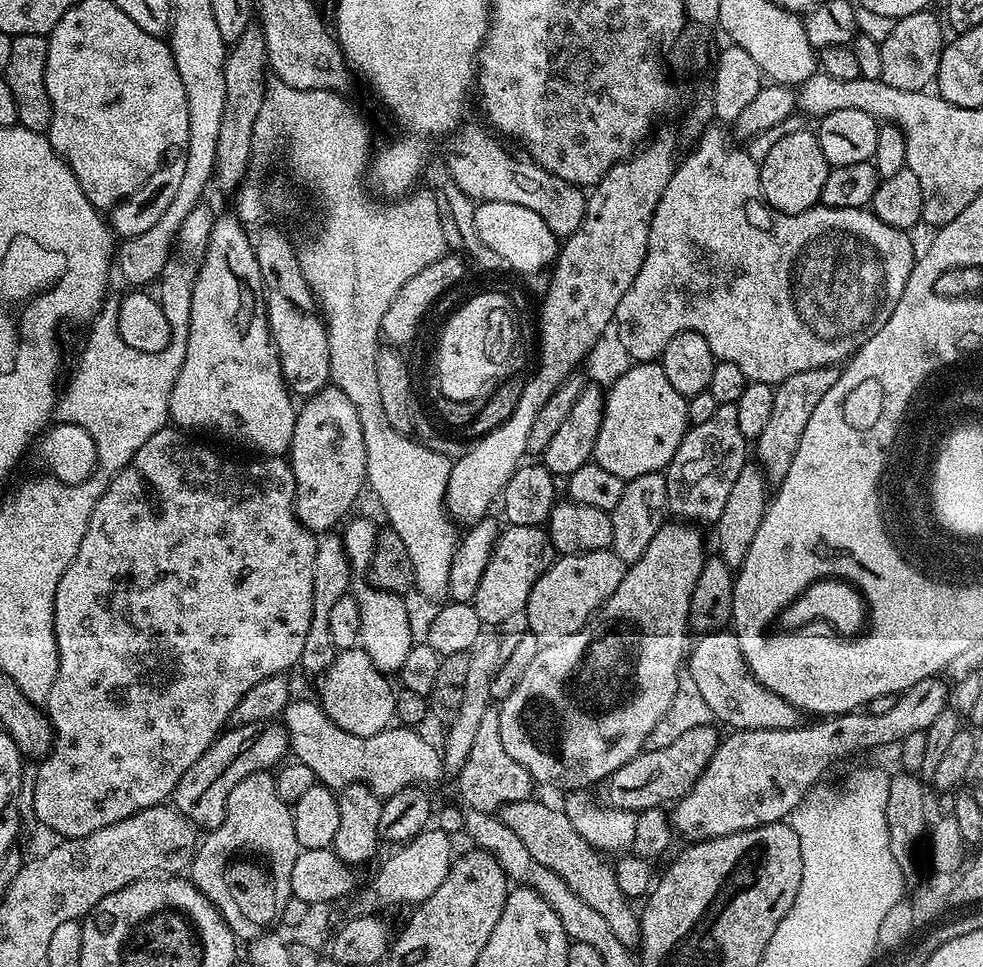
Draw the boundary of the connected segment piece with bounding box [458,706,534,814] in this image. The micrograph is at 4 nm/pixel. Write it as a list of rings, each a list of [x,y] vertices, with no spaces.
[[[493,706],[486,710],[482,717],[474,746],[470,749],[470,758],[466,758],[466,766],[458,774],[460,780],[460,796],[467,807],[474,810],[499,813],[501,808],[512,802],[527,800],[533,795],[534,781],[530,773],[510,754],[506,754],[506,746],[502,746],[502,722],[499,707]]]

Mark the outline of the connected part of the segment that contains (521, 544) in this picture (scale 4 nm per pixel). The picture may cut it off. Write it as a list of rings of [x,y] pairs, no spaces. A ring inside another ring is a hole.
[[[508,524],[501,527],[500,536],[482,574],[482,582],[478,582],[478,590],[470,603],[478,614],[481,625],[504,624],[511,616],[516,616],[528,607],[530,590],[534,590],[534,582],[546,574],[553,560],[557,559],[556,547],[550,542],[547,531],[541,526],[520,526]]]

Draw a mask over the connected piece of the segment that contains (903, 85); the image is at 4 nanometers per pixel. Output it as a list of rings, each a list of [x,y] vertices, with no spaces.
[[[932,10],[915,12],[896,20],[889,37],[880,42],[882,50],[882,74],[880,79],[890,86],[898,86],[898,90],[923,92],[935,81],[940,59],[946,43],[945,25]]]

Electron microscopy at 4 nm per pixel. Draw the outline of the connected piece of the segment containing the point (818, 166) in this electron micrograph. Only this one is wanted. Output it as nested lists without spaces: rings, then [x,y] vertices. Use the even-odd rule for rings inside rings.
[[[802,126],[794,133],[778,138],[760,166],[760,194],[764,203],[782,214],[802,214],[820,203],[822,186],[826,183],[830,167],[826,154],[818,142],[815,131]]]

